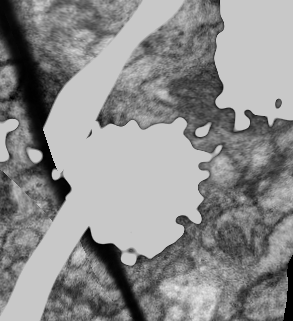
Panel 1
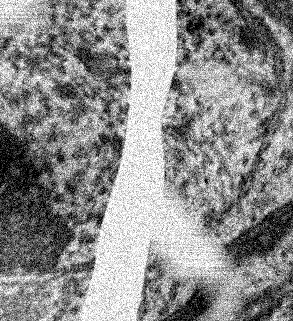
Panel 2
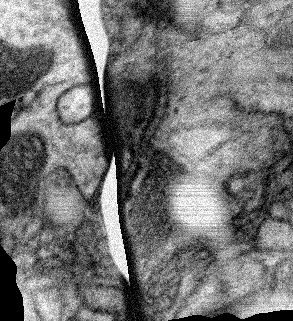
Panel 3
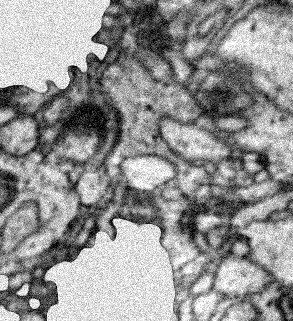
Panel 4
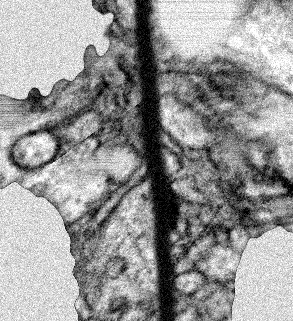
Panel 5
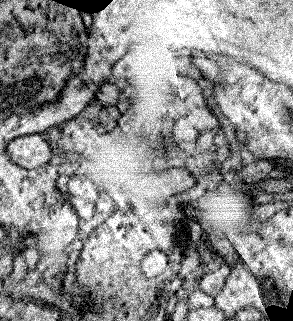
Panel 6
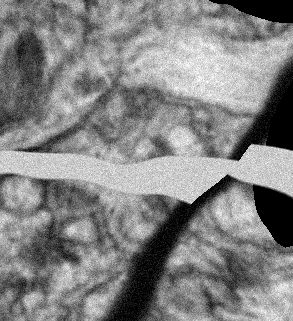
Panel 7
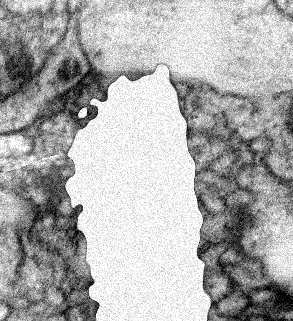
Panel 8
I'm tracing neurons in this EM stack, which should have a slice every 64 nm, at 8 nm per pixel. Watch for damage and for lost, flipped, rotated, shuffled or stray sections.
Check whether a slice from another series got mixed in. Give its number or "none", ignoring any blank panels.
2

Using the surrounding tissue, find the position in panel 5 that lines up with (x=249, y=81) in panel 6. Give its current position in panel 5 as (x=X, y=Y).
(x=254, y=92)

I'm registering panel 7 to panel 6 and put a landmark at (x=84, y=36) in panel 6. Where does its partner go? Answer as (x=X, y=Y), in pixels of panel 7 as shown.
(x=89, y=25)

